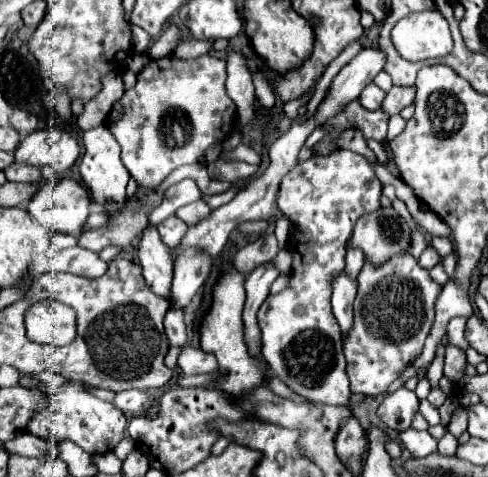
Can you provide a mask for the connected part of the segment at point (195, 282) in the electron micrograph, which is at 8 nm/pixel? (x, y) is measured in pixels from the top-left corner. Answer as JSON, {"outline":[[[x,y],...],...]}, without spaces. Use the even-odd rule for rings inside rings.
{"outline":[[[187,250],[175,262],[175,276],[171,286],[171,308],[183,310],[193,294],[203,286],[211,270],[211,258],[199,250]]]}

